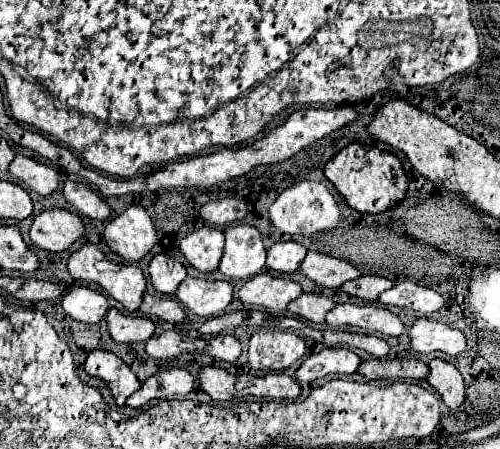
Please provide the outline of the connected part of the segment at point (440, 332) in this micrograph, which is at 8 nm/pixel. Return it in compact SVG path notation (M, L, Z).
M418 317L410 327L410 343L412 349L418 353L432 353L444 351L448 355L458 355L466 349L466 339L462 331L452 329L444 323Z

